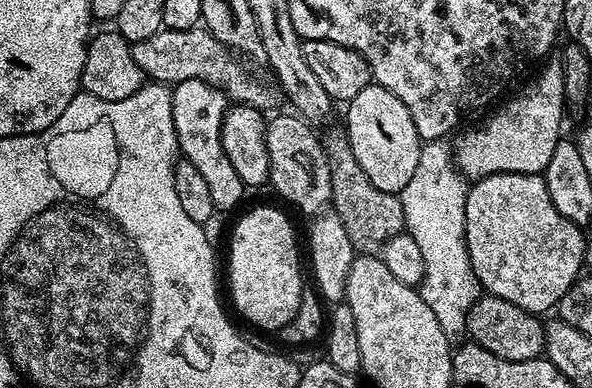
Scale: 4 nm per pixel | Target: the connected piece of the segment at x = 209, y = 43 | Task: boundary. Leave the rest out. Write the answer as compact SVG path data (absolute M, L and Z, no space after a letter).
M202 26L188 31L158 31L145 41L130 44L133 61L137 63L148 80L164 85L174 85L181 81L205 81L223 92L232 104L244 103L250 107L268 109L275 103L277 91L274 86L266 87L263 83L251 79L251 75L242 67L240 60L225 45L217 41L211 32Z

